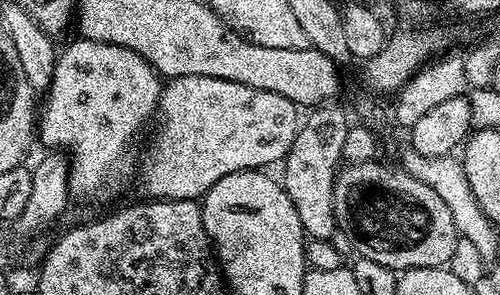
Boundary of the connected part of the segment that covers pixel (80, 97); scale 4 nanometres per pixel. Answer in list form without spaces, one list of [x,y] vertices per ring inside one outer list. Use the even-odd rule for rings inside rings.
[[[75,39],[69,43],[65,49],[59,50],[56,66],[52,75],[52,82],[50,87],[46,90],[45,101],[42,101],[42,108],[38,113],[38,141],[45,146],[43,147],[48,151],[66,151],[67,156],[70,158],[70,176],[68,179],[68,192],[73,198],[76,197],[80,201],[98,201],[102,197],[110,196],[112,192],[120,187],[119,173],[123,171],[128,165],[128,144],[139,135],[144,129],[144,124],[148,120],[153,120],[154,114],[158,109],[158,102],[160,99],[160,90],[162,88],[162,78],[155,69],[149,65],[144,57],[140,57],[134,51],[123,49],[120,45],[105,45],[102,41],[86,41],[83,39]]]

